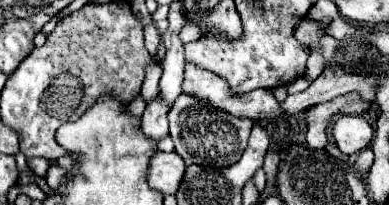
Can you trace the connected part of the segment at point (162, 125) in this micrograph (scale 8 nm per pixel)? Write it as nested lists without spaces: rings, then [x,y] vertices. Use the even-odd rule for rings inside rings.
[[[155,98],[151,104],[147,104],[143,118],[141,118],[143,134],[159,144],[165,136],[169,136],[169,126],[167,126],[167,106],[161,98]]]

